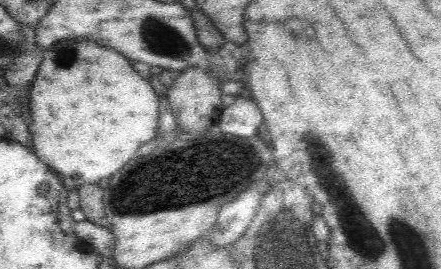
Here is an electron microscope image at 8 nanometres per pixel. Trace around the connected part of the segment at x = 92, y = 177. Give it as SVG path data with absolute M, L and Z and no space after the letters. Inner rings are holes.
M93 41L59 42L54 48L44 52L44 59L30 82L28 109L31 123L28 126L32 136L32 149L38 159L52 169L61 180L77 178L77 182L81 182L77 186L67 186L67 190L99 182L103 178L113 176L123 169L123 166L126 168L127 162L135 158L137 148L155 138L160 113L159 103L158 95L149 86L149 82L131 68L131 62L125 60L123 54L97 45ZM85 68L91 68L99 74L73 74L87 72Z

